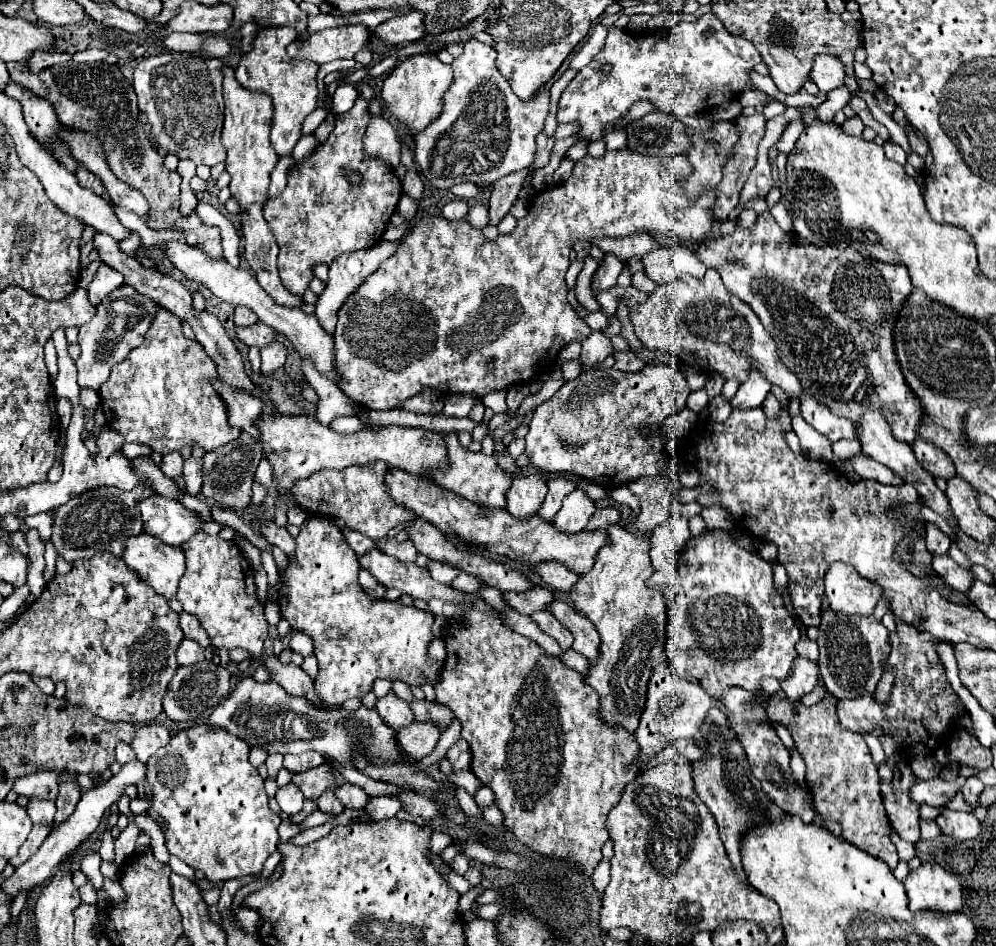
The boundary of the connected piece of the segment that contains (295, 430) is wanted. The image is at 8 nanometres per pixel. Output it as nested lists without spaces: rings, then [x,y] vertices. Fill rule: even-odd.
[[[262,413],[258,417],[258,431],[262,437],[262,447],[266,459],[274,467],[274,479],[278,483],[278,493],[288,503],[288,507],[298,507],[290,495],[290,487],[302,479],[310,477],[320,469],[344,469],[348,465],[366,465],[374,461],[386,461],[390,467],[404,469],[408,473],[430,475],[430,469],[446,467],[446,447],[440,433],[424,429],[408,429],[388,425],[380,431],[358,431],[352,435],[340,435],[330,427],[324,427],[316,417],[286,417],[282,413]]]

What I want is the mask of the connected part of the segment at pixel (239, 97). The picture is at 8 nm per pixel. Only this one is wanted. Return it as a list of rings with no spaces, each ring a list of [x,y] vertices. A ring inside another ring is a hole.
[[[224,65],[222,73],[224,73],[224,103],[226,103],[222,143],[228,151],[226,171],[232,177],[230,181],[232,197],[238,199],[240,209],[248,209],[254,203],[266,203],[270,173],[278,163],[278,155],[274,153],[272,143],[270,143],[270,125],[274,119],[272,101],[268,93],[244,89],[236,81],[232,67]]]

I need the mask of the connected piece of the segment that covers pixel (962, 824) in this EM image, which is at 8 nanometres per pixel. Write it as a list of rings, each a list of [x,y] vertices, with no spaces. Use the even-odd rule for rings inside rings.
[[[944,809],[936,819],[940,831],[958,841],[970,841],[980,835],[980,823],[972,813],[956,813]]]

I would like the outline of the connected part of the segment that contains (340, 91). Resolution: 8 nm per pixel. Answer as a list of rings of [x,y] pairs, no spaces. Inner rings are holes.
[[[340,85],[334,95],[334,113],[348,111],[356,99],[358,99],[358,91],[354,85]]]

